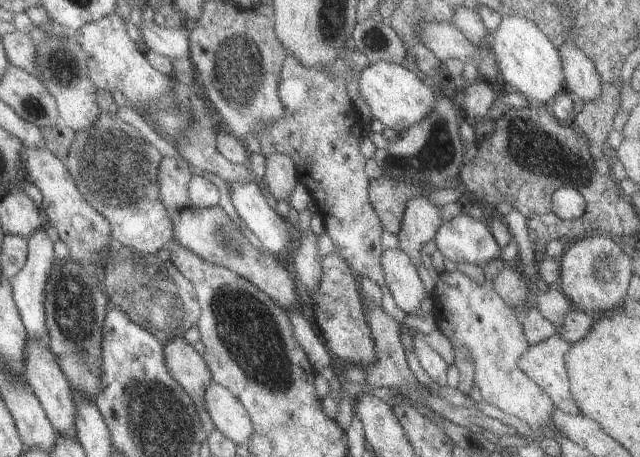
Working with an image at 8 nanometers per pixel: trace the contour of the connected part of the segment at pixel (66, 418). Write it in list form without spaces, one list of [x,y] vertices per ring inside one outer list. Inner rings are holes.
[[[27,342],[27,346],[25,346],[25,372],[23,374],[25,374],[25,384],[31,388],[31,392],[39,400],[39,404],[41,404],[49,424],[53,426],[57,438],[73,438],[75,440],[75,436],[77,436],[77,432],[75,432],[77,408],[75,408],[73,388],[69,386],[67,378],[63,376],[63,372],[55,364],[55,356],[51,354],[51,350],[39,342]]]

